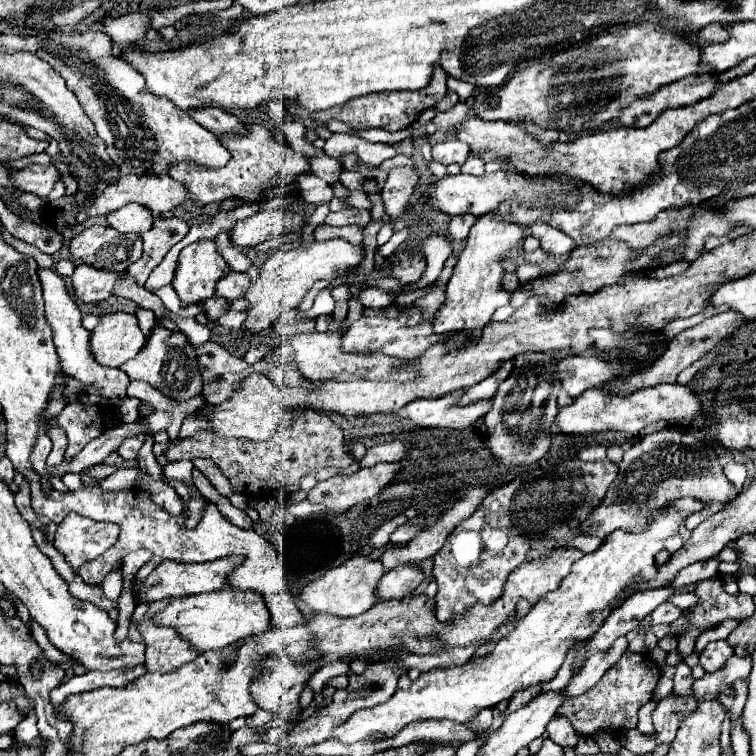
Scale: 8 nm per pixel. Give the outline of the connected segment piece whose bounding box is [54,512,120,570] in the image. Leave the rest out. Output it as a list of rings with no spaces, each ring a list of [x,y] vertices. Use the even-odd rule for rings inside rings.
[[[70,512],[60,524],[56,532],[56,550],[64,556],[70,556],[70,566],[78,570],[82,564],[104,554],[118,538],[118,526],[88,520]],[[66,534],[74,538],[66,538]]]

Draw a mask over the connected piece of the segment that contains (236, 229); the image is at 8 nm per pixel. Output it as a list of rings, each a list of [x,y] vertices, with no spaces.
[[[260,210],[250,218],[236,222],[230,228],[230,242],[240,248],[256,246],[260,242],[272,240],[282,234],[282,228],[298,230],[304,224],[304,218],[294,210]]]

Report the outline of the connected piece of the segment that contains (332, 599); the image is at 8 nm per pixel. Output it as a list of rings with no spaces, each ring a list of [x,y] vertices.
[[[354,556],[346,560],[342,566],[328,570],[322,578],[310,582],[302,590],[300,598],[306,604],[306,608],[314,614],[334,614],[340,618],[360,616],[380,600],[376,596],[376,584],[380,582],[382,574],[384,568],[380,568],[380,560],[374,560],[370,556]]]

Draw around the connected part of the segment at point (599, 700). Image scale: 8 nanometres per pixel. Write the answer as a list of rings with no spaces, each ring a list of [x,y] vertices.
[[[626,650],[622,660],[610,668],[602,680],[584,692],[584,696],[578,696],[576,700],[566,700],[560,706],[560,714],[570,720],[574,730],[580,736],[592,736],[600,730],[630,730],[638,724],[638,710],[646,702],[652,700],[652,692],[658,684],[660,670],[652,658],[646,654],[636,654],[632,650]]]

